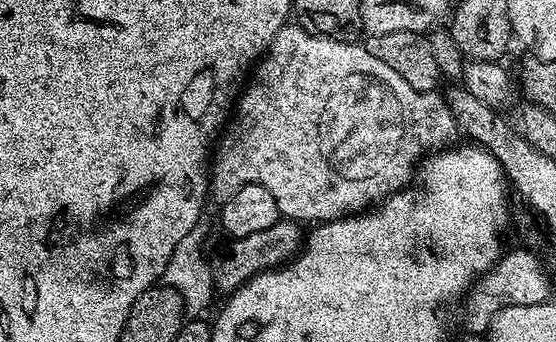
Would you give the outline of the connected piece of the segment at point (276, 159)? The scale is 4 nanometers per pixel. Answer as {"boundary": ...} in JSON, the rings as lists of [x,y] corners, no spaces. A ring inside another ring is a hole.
{"boundary":[[[286,24],[276,33],[272,43],[268,45],[262,57],[255,63],[254,69],[235,103],[234,113],[231,115],[226,129],[219,135],[218,145],[215,147],[214,157],[210,162],[210,194],[213,199],[217,198],[217,203],[223,204],[227,198],[234,196],[234,192],[238,192],[238,188],[242,188],[246,184],[262,184],[262,188],[266,188],[269,190],[270,196],[274,196],[274,204],[278,204],[281,219],[291,220],[297,224],[333,222],[335,218],[361,213],[383,202],[397,190],[405,189],[411,183],[408,181],[414,178],[414,171],[421,159],[429,152],[436,152],[447,147],[453,141],[451,138],[457,137],[458,131],[454,116],[450,112],[447,101],[441,95],[439,98],[439,93],[410,88],[410,84],[406,84],[406,80],[402,80],[402,76],[398,76],[398,72],[394,72],[394,68],[390,68],[387,64],[382,64],[382,60],[370,56],[367,45],[360,43],[359,46],[358,43],[359,41],[356,40],[343,42],[337,38],[311,34],[309,30],[299,24]]]}

